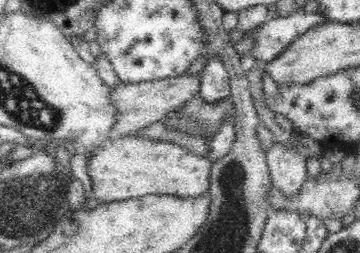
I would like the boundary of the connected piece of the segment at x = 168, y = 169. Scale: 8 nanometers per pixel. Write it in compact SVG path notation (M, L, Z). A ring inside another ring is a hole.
M137 133L104 142L104 146L91 156L87 174L93 186L92 196L100 204L149 194L195 199L209 192L213 164L206 156L197 156L187 148L166 141L154 141Z

